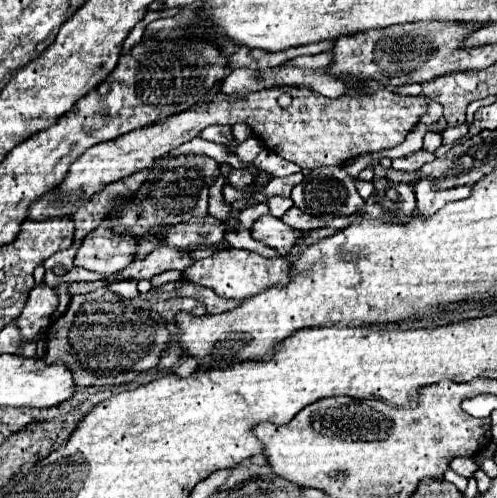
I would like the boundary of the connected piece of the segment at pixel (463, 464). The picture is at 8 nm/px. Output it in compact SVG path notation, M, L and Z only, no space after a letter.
M454 457L454 459L450 461L450 467L452 467L456 473L464 475L466 479L474 477L474 473L480 469L480 465L476 463L474 457Z

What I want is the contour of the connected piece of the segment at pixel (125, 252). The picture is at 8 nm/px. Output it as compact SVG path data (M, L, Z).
M104 219L98 229L86 235L82 241L74 265L84 267L102 275L120 273L134 259L136 239L130 235L116 235L112 231L112 221Z

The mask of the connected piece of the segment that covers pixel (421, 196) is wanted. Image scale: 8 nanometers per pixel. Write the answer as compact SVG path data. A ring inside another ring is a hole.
M418 181L414 185L414 193L416 193L416 199L418 199L418 215L430 217L442 205L468 197L470 191L472 191L472 187L454 187L454 189L446 189L446 191L440 191L440 189L436 191L432 181Z

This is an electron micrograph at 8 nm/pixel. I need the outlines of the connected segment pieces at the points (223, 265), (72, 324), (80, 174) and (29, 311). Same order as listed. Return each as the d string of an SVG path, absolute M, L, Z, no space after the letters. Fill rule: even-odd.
M224 249L224 251L216 251L212 257L196 261L190 269L184 271L184 279L204 285L204 287L210 287L220 297L242 301L242 299L248 299L256 293L262 293L264 289L288 285L290 265L292 263L284 257L268 259L258 253L250 253L250 251L242 251L242 249Z
M108 287L74 295L68 311L46 329L46 339L46 361L56 363L62 359L82 389L132 383L140 373L154 369L162 351L172 343L166 321L156 311L150 311L144 295L120 299Z
M272 87L250 93L246 97L224 95L220 91L210 103L196 105L150 127L136 129L120 135L118 139L90 147L76 163L72 163L70 173L58 187L30 205L28 219L40 221L72 215L80 207L80 201L84 205L94 193L104 189L104 185L146 169L154 159L164 157L178 145L192 141L202 133L202 129L210 125L246 123L252 129L254 137L258 137L268 151L274 151L282 159L292 161L302 169L316 169L322 165L344 165L358 155L376 153L400 145L416 127L420 117L426 115L426 111L428 103L422 95L406 97L382 89L374 93L350 89L336 99L328 99L302 87ZM282 93L288 93L292 97L292 103L288 107L278 105L278 97Z
M46 283L36 285L28 297L26 307L22 309L20 317L14 321L20 327L20 333L26 341L38 337L42 329L52 323L52 315L58 307L58 291L56 287L48 287Z

